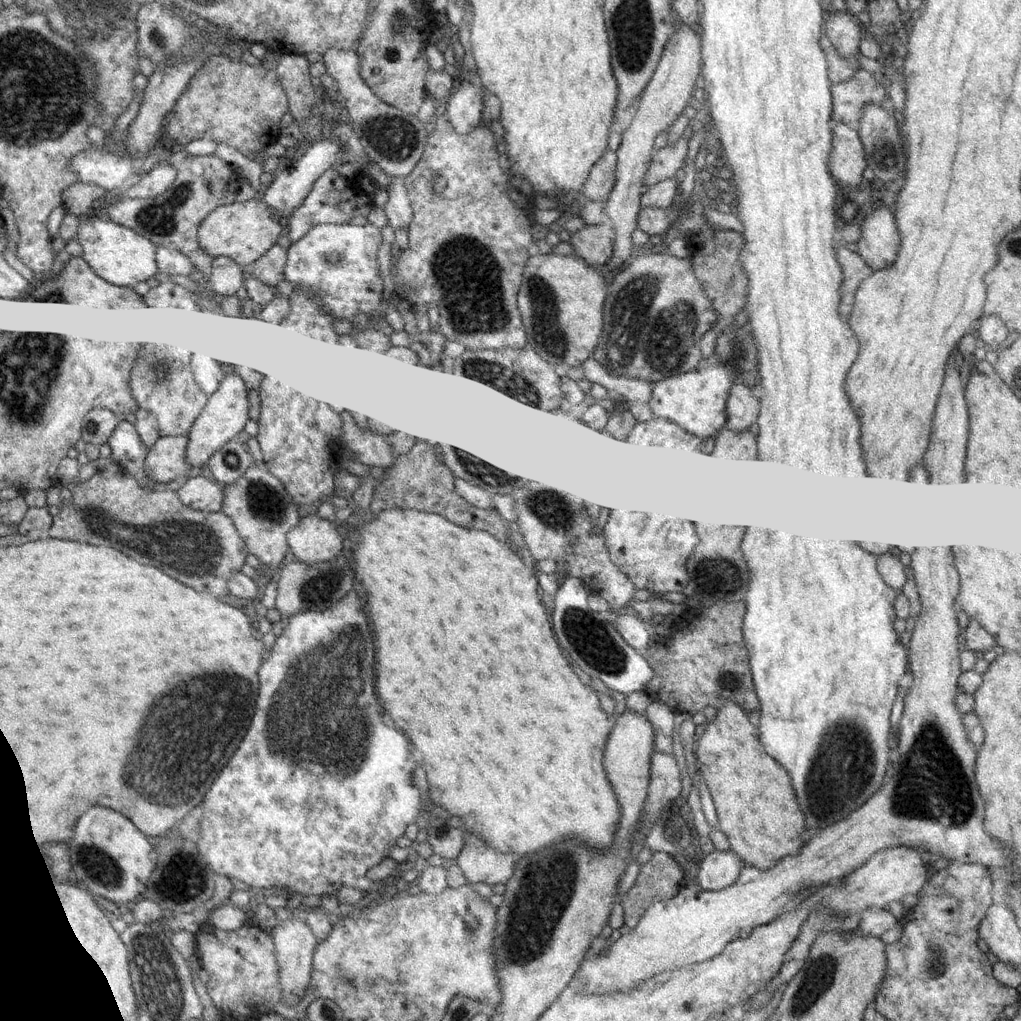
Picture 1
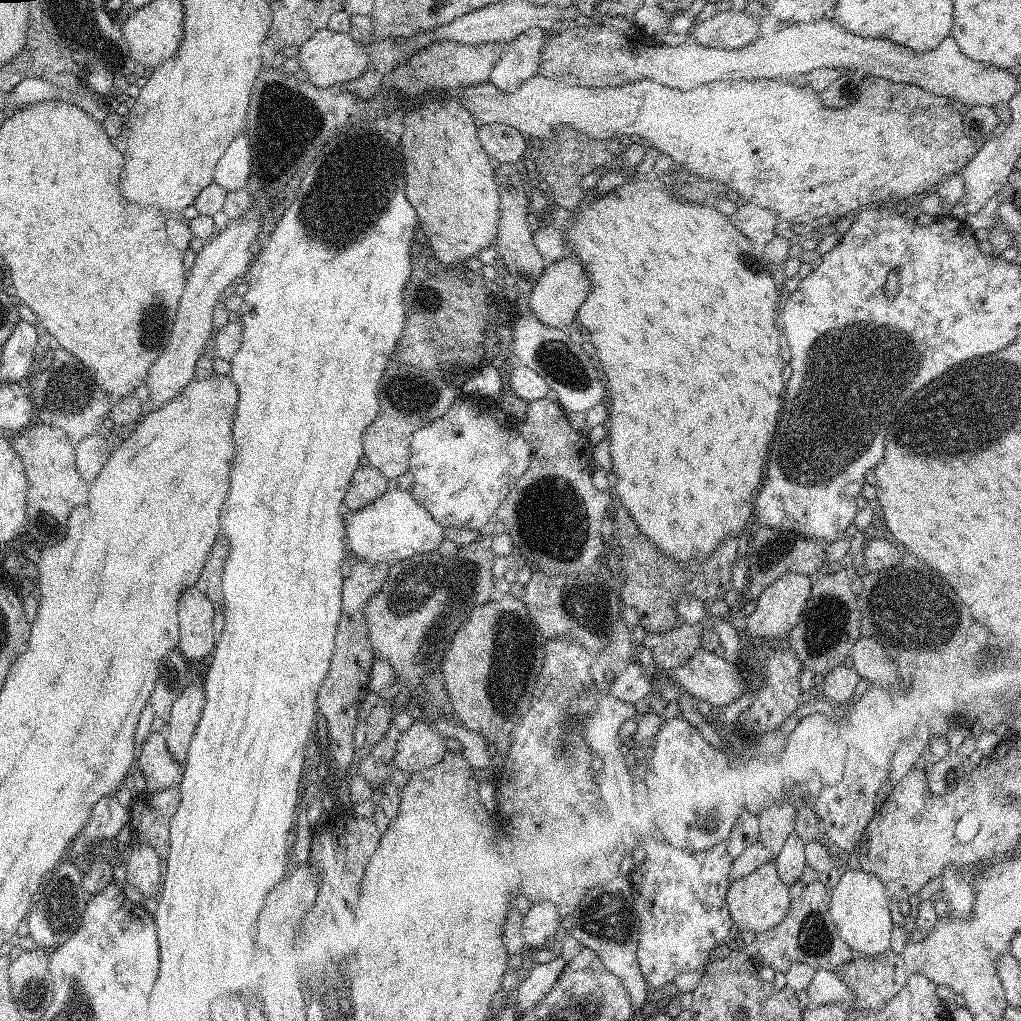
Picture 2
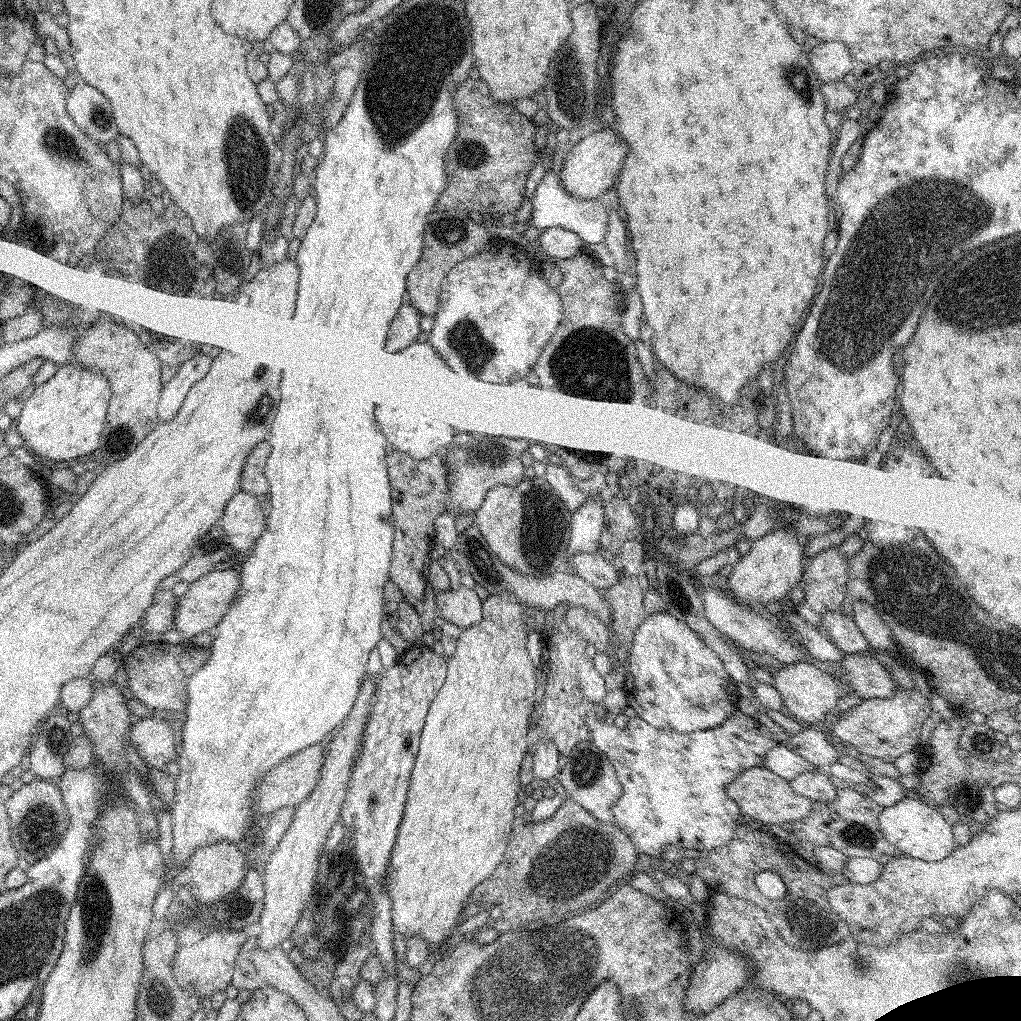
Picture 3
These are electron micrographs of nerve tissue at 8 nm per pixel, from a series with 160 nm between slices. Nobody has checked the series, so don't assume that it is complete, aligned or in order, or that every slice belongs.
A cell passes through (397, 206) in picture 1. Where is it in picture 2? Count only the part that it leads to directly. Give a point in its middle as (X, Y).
(602, 731)

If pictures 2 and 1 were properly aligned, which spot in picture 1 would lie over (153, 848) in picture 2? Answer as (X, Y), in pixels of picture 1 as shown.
(833, 35)

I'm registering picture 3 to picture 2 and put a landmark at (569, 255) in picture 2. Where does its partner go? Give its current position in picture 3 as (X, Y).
(627, 101)

